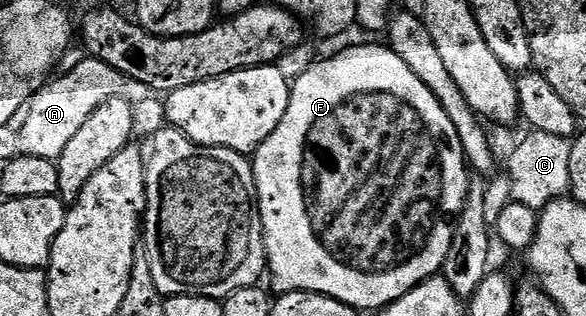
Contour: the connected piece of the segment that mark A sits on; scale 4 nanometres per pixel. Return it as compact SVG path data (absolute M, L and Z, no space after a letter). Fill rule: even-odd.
M87 56L85 60L72 66L63 77L55 76L47 80L42 90L30 98L24 109L24 117L30 120L30 133L24 127L18 129L22 155L37 155L40 159L57 162L64 147L68 147L72 135L76 135L76 131L84 127L84 123L92 115L92 111L100 107L100 103L123 97L125 101L138 107L141 106L141 101L152 97L152 90L148 86L120 75L120 71L108 67L108 63L100 63L91 56Z

